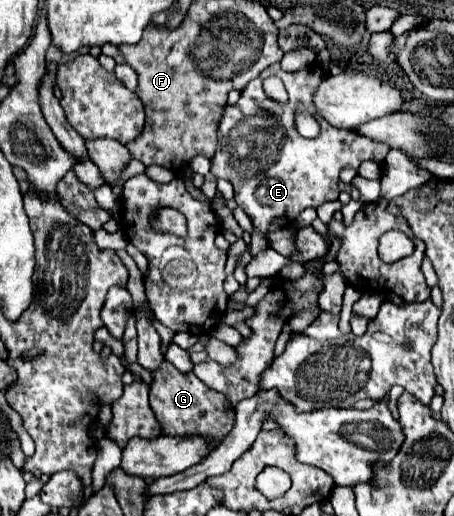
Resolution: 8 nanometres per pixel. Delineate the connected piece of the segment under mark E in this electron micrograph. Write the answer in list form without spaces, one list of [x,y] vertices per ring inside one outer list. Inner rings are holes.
[[[274,64],[242,90],[240,100],[234,106],[226,106],[224,110],[218,126],[218,150],[212,158],[210,172],[232,182],[236,204],[252,220],[254,230],[248,244],[252,256],[270,250],[266,234],[284,228],[286,220],[282,216],[298,216],[308,206],[318,208],[328,200],[338,200],[338,176],[344,168],[358,170],[366,160],[382,162],[390,150],[386,144],[358,136],[352,130],[334,128],[318,116],[318,110],[312,104],[312,94],[324,78],[326,72],[318,66],[284,72],[280,64]],[[268,76],[278,76],[284,82],[288,104],[278,104],[264,94],[262,80]],[[298,108],[308,110],[318,120],[320,136],[308,140],[298,134],[294,124]]]

